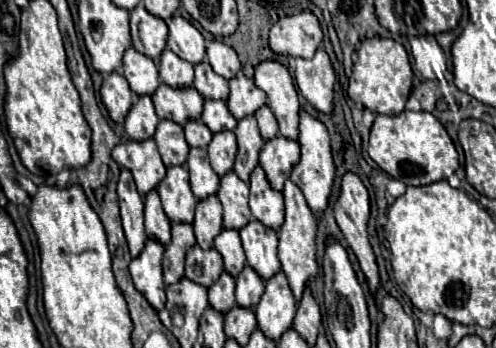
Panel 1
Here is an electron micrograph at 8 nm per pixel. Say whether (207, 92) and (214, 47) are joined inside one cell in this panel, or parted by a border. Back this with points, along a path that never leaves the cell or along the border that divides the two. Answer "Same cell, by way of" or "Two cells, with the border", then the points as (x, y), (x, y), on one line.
Two cells, with the border (206, 59), (216, 74), (225, 78), (225, 81), (229, 81)

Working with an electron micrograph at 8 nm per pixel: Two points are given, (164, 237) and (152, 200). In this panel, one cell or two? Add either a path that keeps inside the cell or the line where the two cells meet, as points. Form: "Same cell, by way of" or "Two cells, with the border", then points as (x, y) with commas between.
Same cell, by way of (153, 228)

